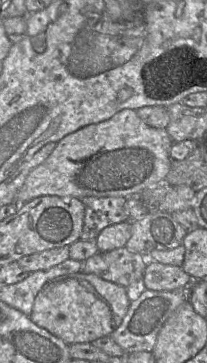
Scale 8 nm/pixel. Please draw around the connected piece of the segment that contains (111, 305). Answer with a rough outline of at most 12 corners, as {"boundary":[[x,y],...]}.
{"boundary":[[95,274],[48,281],[30,319],[66,344],[110,335],[126,288]]}

